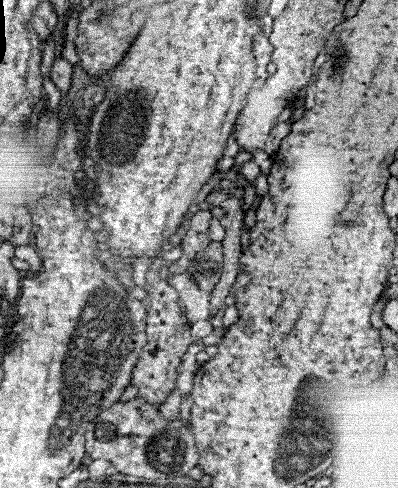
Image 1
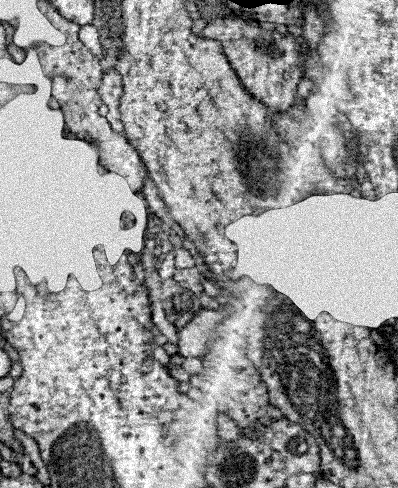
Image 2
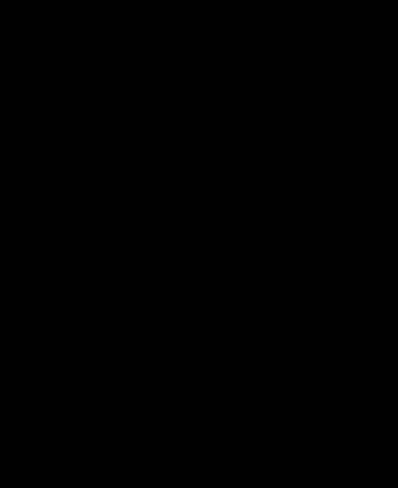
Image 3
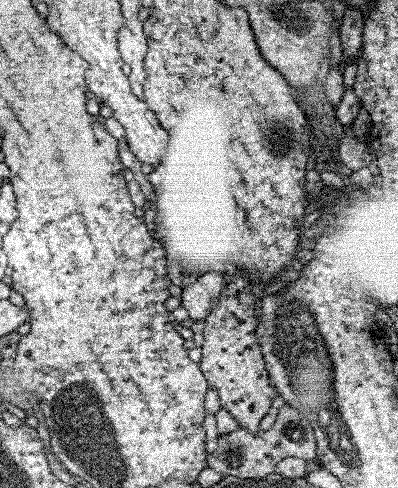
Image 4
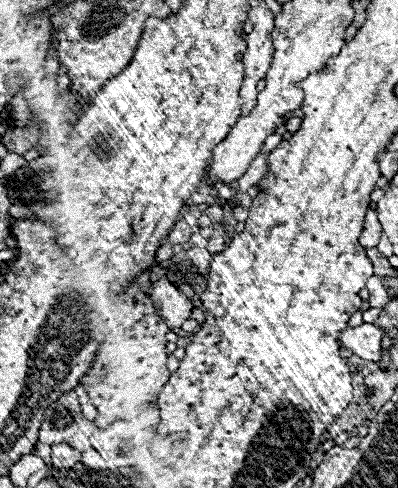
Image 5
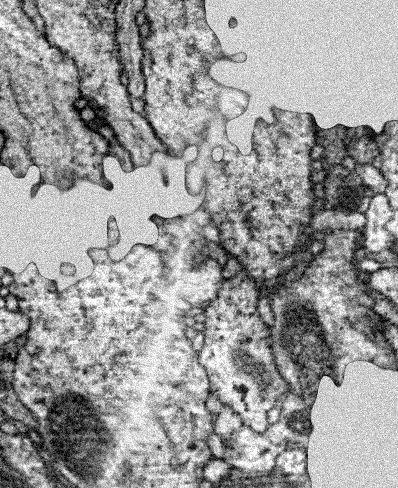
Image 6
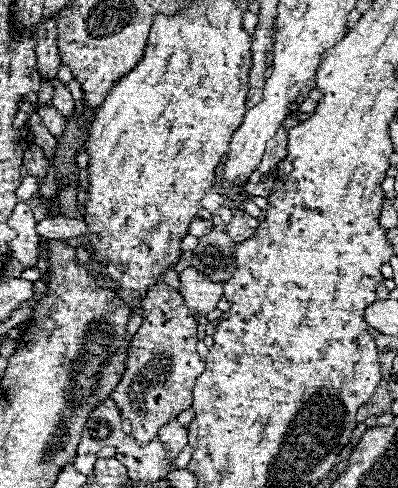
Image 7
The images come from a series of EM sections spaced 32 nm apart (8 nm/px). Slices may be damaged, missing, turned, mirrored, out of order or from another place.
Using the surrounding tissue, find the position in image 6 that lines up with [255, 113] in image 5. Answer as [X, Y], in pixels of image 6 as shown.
[127, 107]

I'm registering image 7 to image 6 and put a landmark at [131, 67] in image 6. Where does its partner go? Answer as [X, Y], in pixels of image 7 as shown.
[263, 58]

